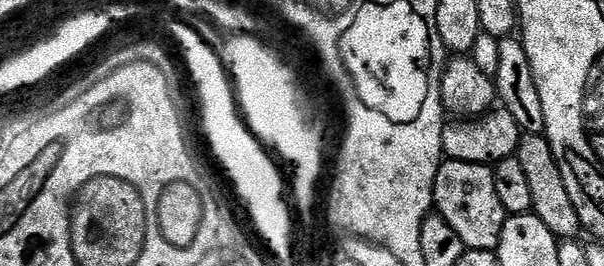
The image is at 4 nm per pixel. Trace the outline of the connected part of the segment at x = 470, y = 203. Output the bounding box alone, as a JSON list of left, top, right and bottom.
[434,160,509,250]

